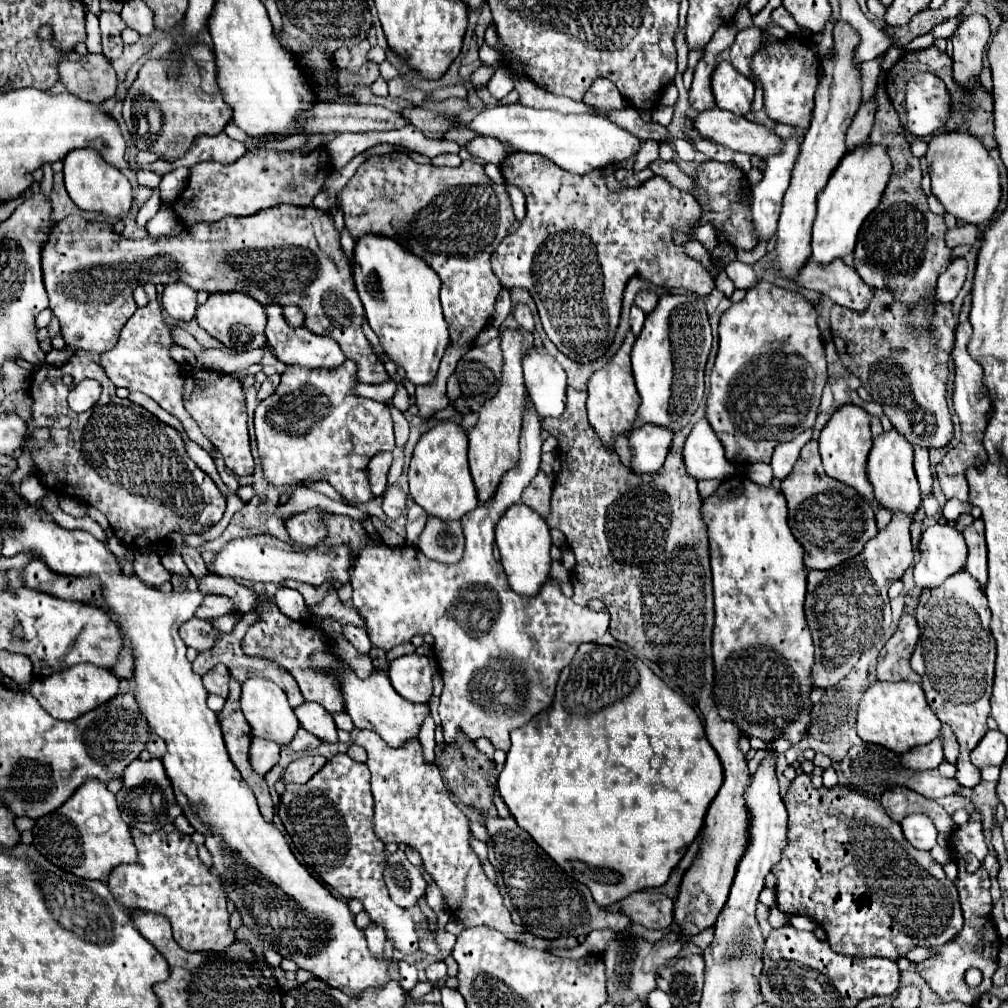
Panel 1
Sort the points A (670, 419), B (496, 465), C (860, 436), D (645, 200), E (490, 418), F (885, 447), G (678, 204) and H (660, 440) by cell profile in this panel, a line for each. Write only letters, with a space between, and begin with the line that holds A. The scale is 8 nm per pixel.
A
B E
C
D G
F
H

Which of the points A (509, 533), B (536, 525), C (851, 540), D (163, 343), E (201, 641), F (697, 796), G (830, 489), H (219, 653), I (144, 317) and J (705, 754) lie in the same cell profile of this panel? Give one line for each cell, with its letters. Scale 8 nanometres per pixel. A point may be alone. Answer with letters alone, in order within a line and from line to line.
A B
C G
D I
E
F J
H

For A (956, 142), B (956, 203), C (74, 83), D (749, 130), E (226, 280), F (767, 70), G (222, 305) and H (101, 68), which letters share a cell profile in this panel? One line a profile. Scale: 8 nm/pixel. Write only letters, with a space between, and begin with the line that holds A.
A B
C H
D
E
F
G

